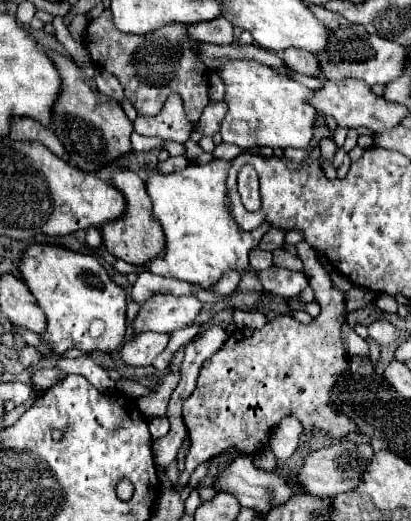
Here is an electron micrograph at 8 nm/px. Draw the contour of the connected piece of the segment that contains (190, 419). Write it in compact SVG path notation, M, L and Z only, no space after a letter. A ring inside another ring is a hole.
M299 242L297 252L299 252L299 258L303 260L305 276L309 276L309 286L313 288L315 298L321 300L321 314L317 318L313 318L309 324L301 324L297 320L285 320L285 316L279 316L273 322L267 322L259 330L257 328L235 330L227 338L223 348L219 352L215 352L209 360L205 360L203 368L199 372L199 378L197 378L195 392L183 402L183 422L187 426L191 448L189 448L189 454L185 460L185 472L179 476L179 482L173 486L175 490L181 490L187 486L193 470L201 462L211 460L229 448L235 448L241 454L261 452L261 448L263 448L261 442L263 442L263 438L269 436L269 428L273 430L285 414L295 414L301 420L301 424L305 428L301 442L309 442L311 438L307 438L307 434L315 434L315 432L325 432L327 436L335 436L335 438L357 432L353 428L353 422L347 416L341 416L339 412L335 412L329 406L331 386L335 384L337 376L347 370L347 354L343 350L341 332L339 332L339 328L347 316L345 294L333 284L329 270L319 264L317 252L313 252L313 248L309 248L309 244Z

